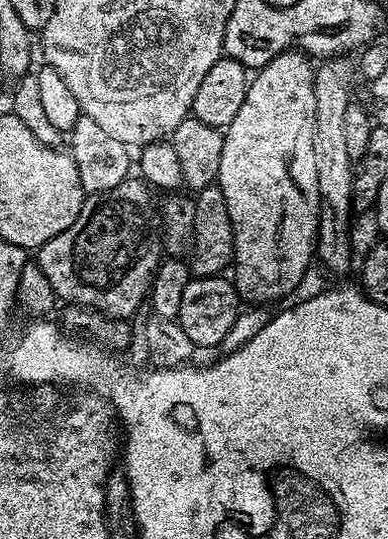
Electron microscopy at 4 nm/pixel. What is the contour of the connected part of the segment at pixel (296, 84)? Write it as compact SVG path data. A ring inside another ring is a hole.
M291 50L272 58L253 73L247 83L244 103L236 118L224 130L224 151L220 153L217 187L224 194L228 218L234 231L232 283L246 302L282 300L298 288L310 268L318 239L318 187L316 154L312 134L316 126L315 65L301 50Z

